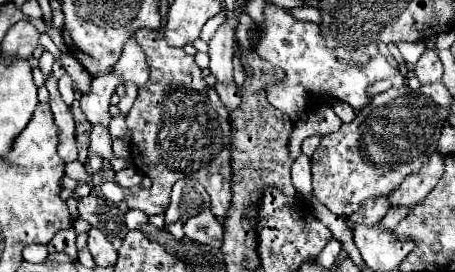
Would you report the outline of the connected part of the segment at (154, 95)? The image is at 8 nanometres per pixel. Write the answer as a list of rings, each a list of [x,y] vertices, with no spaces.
[[[136,30],[134,38],[136,42],[142,46],[148,66],[150,66],[150,78],[146,82],[146,86],[142,86],[138,90],[138,98],[134,102],[134,106],[128,112],[128,128],[132,130],[132,164],[136,166],[136,170],[140,170],[142,174],[152,178],[152,188],[148,190],[138,190],[132,196],[128,196],[126,206],[130,210],[140,210],[146,216],[154,216],[154,214],[162,214],[170,202],[170,190],[172,186],[181,178],[196,178],[210,194],[212,204],[210,210],[218,220],[224,220],[228,210],[230,210],[230,198],[232,198],[232,166],[230,166],[230,158],[232,158],[232,146],[230,146],[230,116],[222,104],[222,100],[218,98],[216,90],[206,86],[206,82],[200,76],[200,68],[194,62],[194,56],[188,56],[184,50],[180,48],[170,48],[166,44],[166,40],[156,40],[158,32],[152,30]]]

